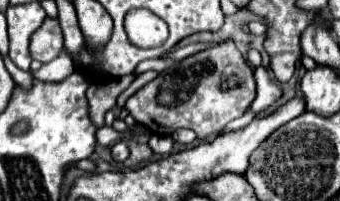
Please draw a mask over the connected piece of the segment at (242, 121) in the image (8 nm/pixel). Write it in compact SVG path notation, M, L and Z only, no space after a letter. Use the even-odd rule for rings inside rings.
M247 110L247 112L239 118L239 120L235 120L235 122L233 122L233 126L229 126L229 124L227 124L227 126L225 126L219 134L227 134L227 132L237 132L237 130L243 130L243 128L245 128L251 120L253 120L253 114Z

